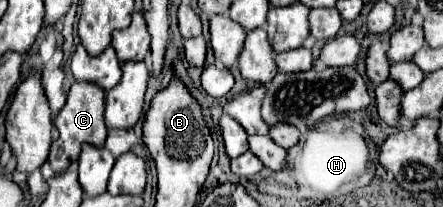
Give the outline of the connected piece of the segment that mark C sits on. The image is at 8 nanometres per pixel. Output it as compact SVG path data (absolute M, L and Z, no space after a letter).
M74 82L70 92L68 92L68 100L66 100L64 108L54 118L54 124L56 124L58 132L60 132L60 136L58 136L58 140L52 142L48 162L50 162L52 170L60 174L70 166L70 162L74 162L78 158L80 146L84 142L90 142L90 144L94 144L98 148L104 146L104 140L106 140L104 90L94 82Z

